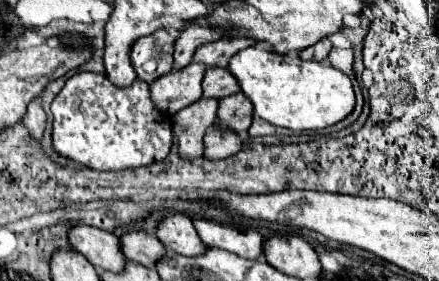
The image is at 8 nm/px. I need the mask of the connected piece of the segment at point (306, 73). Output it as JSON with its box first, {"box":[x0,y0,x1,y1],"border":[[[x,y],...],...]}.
{"box":[227,46,355,130],"border":[[[249,46],[231,58],[227,68],[239,82],[241,92],[251,100],[253,116],[259,116],[273,126],[289,130],[319,130],[343,120],[355,106],[351,80],[327,62],[307,62],[297,54],[281,56],[259,46]]]}

